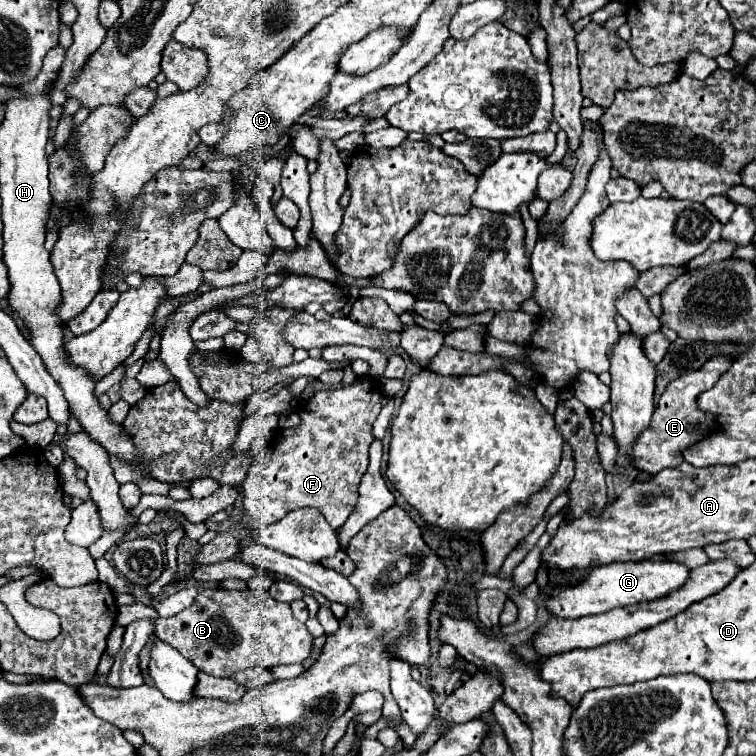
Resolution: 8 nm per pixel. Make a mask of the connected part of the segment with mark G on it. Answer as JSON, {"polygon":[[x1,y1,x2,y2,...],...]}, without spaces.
{"polygon":[[640,560,640,562,612,562,594,568,586,580,572,588,560,588,552,592,548,608,554,616,562,618,582,618,590,614,602,614,616,606,630,606,640,602,650,602,664,598,680,590,688,580,690,568,674,560]]}

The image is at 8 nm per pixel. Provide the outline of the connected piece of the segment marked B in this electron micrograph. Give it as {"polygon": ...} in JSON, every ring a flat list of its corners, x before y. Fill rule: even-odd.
{"polygon":[[227,579,220,586,204,588,192,606,172,618,156,616,154,634,186,656,198,670,212,676,230,676,250,666,296,664,310,656,312,636,302,622,296,622,290,604,274,600,268,592,246,588,241,580]]}

